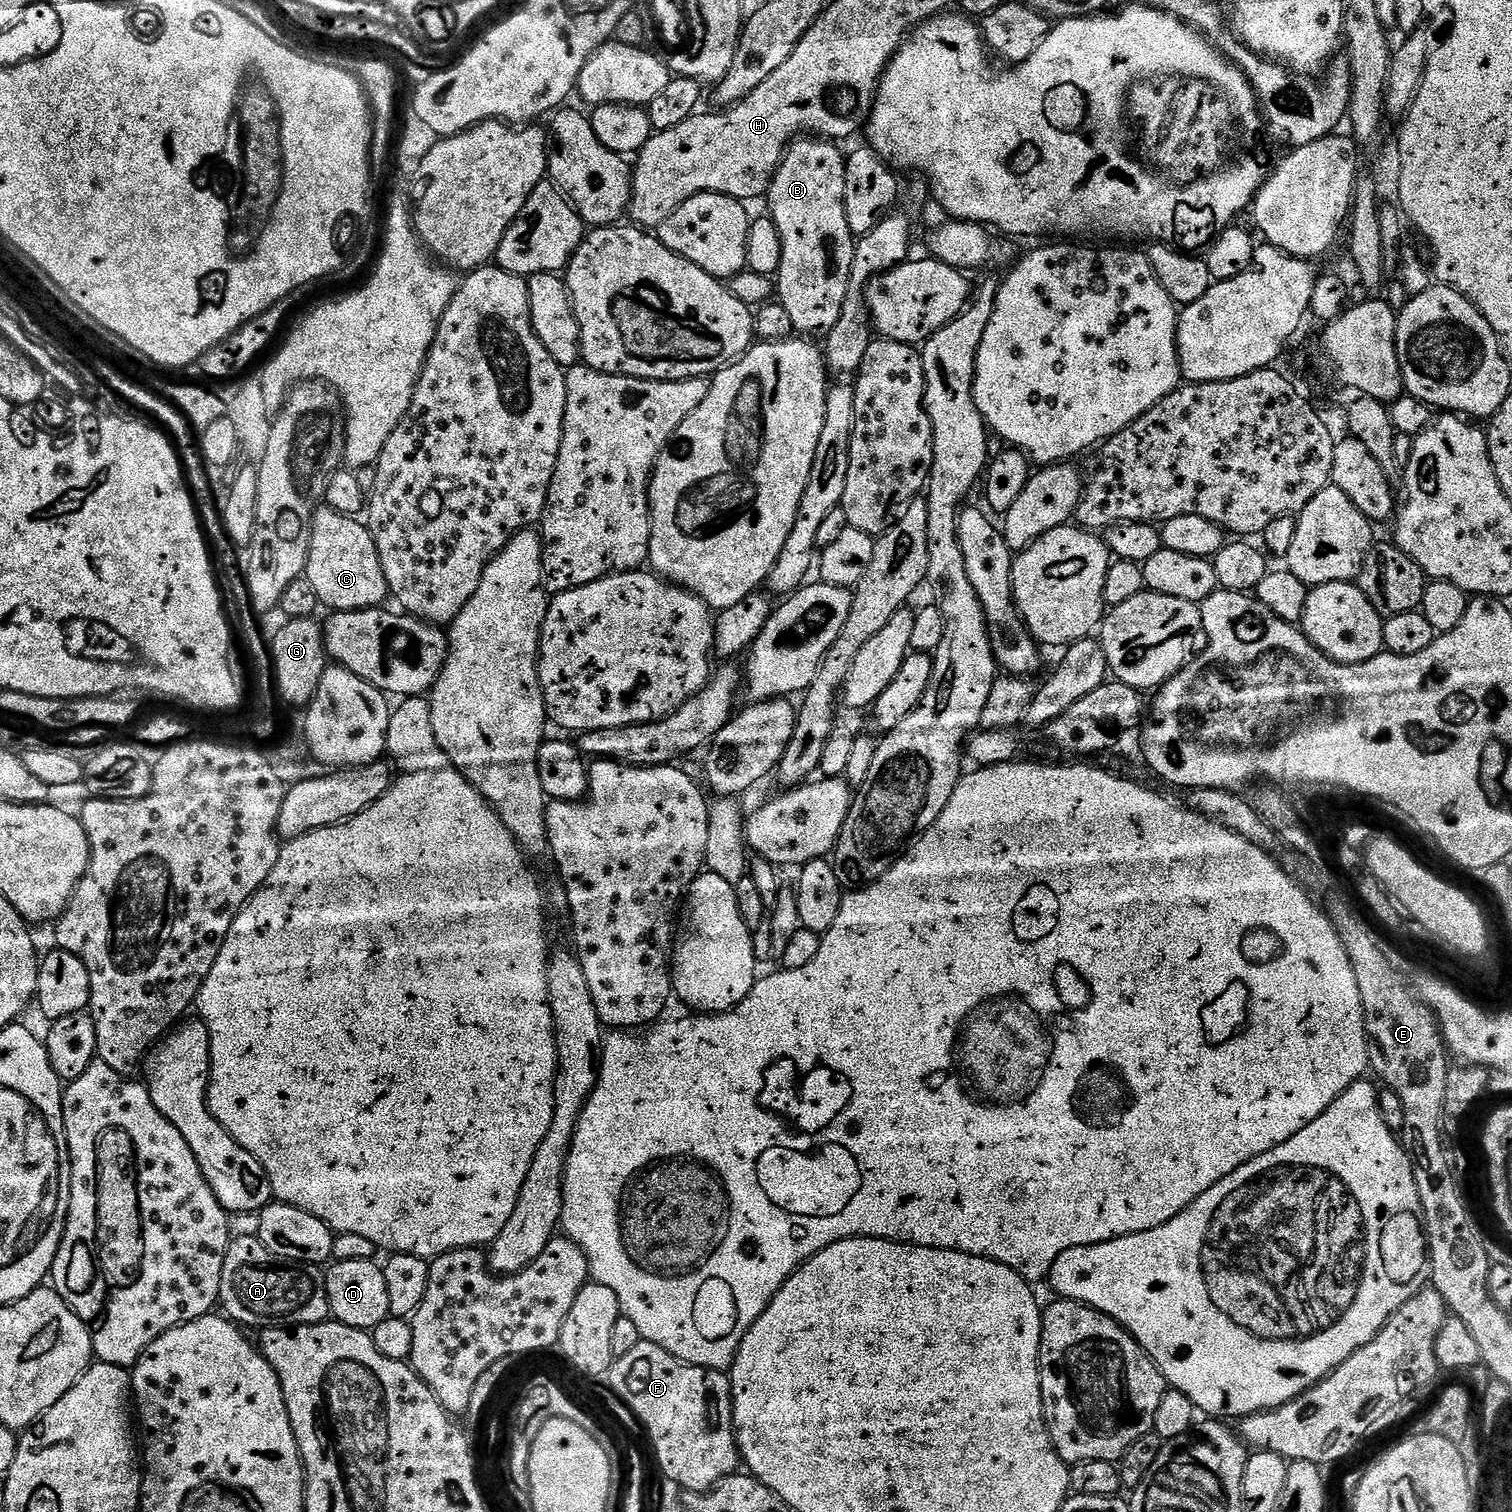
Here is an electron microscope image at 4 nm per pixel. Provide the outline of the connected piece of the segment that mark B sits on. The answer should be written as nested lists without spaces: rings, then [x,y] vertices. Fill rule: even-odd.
[[[800,138],[789,144],[780,157],[780,164],[772,175],[772,185],[766,193],[767,215],[771,216],[774,226],[778,226],[778,234],[782,238],[782,262],[774,277],[774,292],[778,303],[786,306],[786,314],[790,314],[793,333],[804,338],[827,336],[834,322],[838,322],[844,313],[844,303],[852,281],[857,237],[853,236],[846,222],[846,156],[836,148],[839,147],[835,143],[823,138]]]

